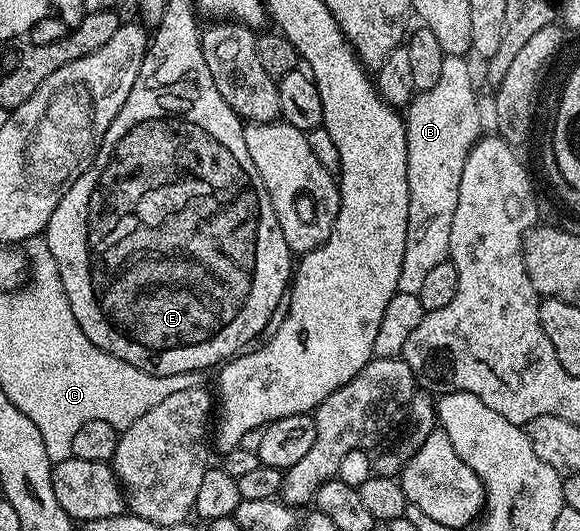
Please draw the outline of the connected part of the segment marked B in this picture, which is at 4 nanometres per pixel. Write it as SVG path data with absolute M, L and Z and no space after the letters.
M445 56L435 87L420 90L409 110L403 113L407 131L409 214L403 267L399 267L399 293L416 293L421 280L436 265L450 260L454 248L451 223L455 219L455 203L459 203L463 163L467 163L471 147L483 133L477 106L479 90L473 86L473 69L467 62L465 57Z

